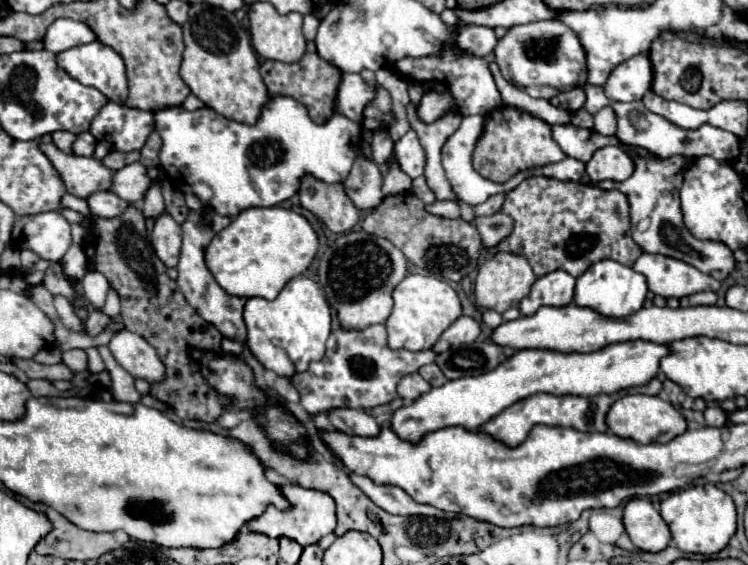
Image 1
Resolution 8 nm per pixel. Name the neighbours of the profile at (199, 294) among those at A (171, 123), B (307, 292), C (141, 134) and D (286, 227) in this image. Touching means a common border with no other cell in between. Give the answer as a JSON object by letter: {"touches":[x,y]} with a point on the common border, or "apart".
{"A":{"touches":[215,211]},"B":{"touches":[244,321]},"C":"apart","D":{"touches":[211,271]}}

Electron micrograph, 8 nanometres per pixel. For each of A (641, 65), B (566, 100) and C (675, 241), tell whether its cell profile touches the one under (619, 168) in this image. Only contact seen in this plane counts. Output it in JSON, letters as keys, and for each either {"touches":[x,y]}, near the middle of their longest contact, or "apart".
{"A":"apart","B":"apart","C":{"touches":[624,179]}}

